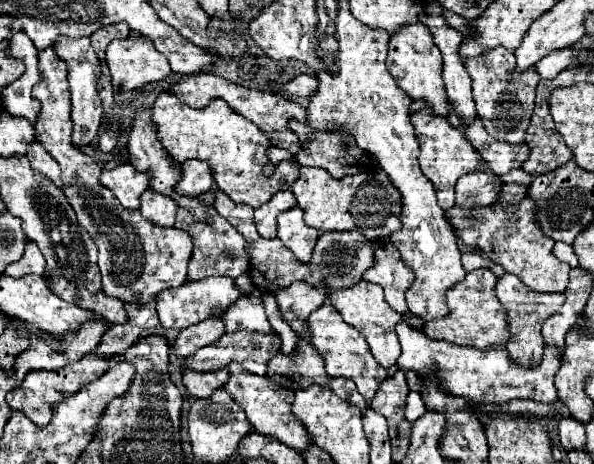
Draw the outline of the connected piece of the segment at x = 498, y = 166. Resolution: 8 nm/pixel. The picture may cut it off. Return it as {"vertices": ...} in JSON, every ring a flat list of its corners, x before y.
{"vertices":[[449,105,447,121,449,121,451,127,461,131,469,139,469,143,481,153,481,157,487,163,487,167,499,177,509,173,511,169,519,169,521,163,527,161,527,157,529,157,529,147,525,143,511,145,511,143,503,141,503,139,491,137,485,131,485,127,483,127,479,117,475,121,471,121,471,123,465,123,461,119,461,115]]}

